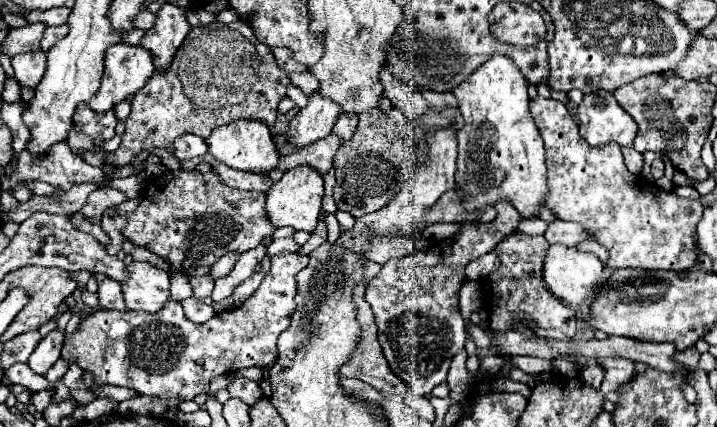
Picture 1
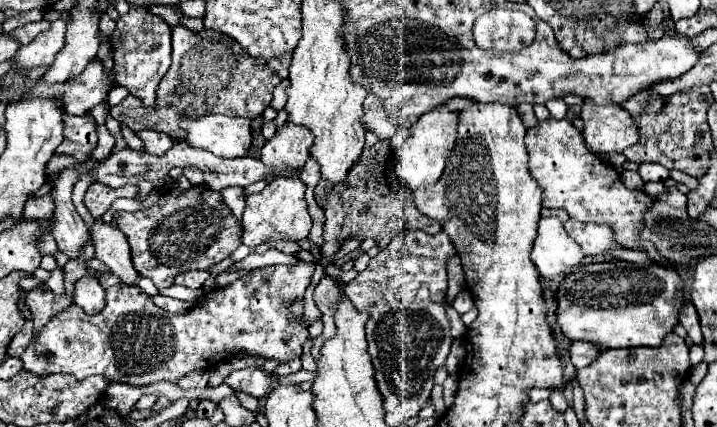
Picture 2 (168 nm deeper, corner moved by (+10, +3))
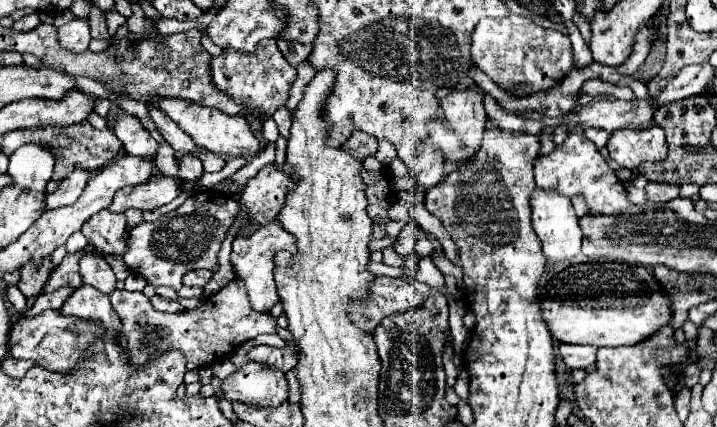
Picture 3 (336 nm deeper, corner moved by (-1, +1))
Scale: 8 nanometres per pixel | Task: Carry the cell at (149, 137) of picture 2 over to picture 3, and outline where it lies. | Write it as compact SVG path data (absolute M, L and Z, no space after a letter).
M119 111L111 131L121 139L125 153L139 157L155 157L159 143L147 133L139 119L127 115L125 111Z

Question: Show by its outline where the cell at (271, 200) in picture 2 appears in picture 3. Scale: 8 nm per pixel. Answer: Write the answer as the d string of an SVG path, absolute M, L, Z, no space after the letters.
M271 221L265 227L261 227L259 231L251 233L251 235L239 235L233 241L233 251L231 251L231 265L233 265L233 273L237 279L241 279L247 287L247 295L251 301L251 307L255 311L271 311L281 299L277 293L277 283L275 281L275 253L279 249L287 249L291 253L297 251L295 247L295 239L283 231L283 227L279 225L279 221Z

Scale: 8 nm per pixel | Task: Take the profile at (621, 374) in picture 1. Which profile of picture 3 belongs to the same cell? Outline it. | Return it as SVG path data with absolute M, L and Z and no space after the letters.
M559 345L559 353L561 353L561 359L565 361L565 365L569 369L577 369L577 367L589 367L589 365L595 363L597 347L589 347L589 345Z

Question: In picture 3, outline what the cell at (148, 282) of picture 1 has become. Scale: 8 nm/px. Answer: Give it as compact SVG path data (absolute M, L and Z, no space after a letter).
M109 209L93 215L83 227L83 235L89 243L95 243L105 255L117 253L121 255L127 249L125 241L125 213L113 213Z

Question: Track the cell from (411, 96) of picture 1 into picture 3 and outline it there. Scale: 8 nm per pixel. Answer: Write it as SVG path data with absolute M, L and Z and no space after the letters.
M355 131L347 143L343 145L343 151L355 155L355 159L359 159L361 163L369 157L369 155L375 155L377 153L377 139L363 133L363 131Z

